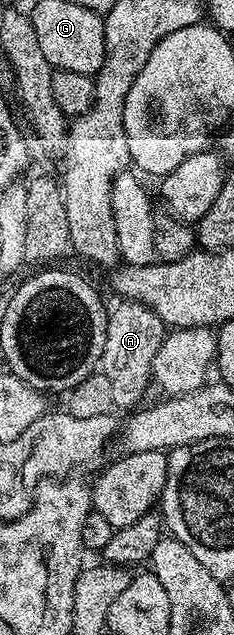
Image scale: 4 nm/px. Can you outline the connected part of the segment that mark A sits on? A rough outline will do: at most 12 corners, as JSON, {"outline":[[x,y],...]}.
{"outline":[[142,303],[109,311],[99,369],[114,408],[150,386],[165,322]]}

